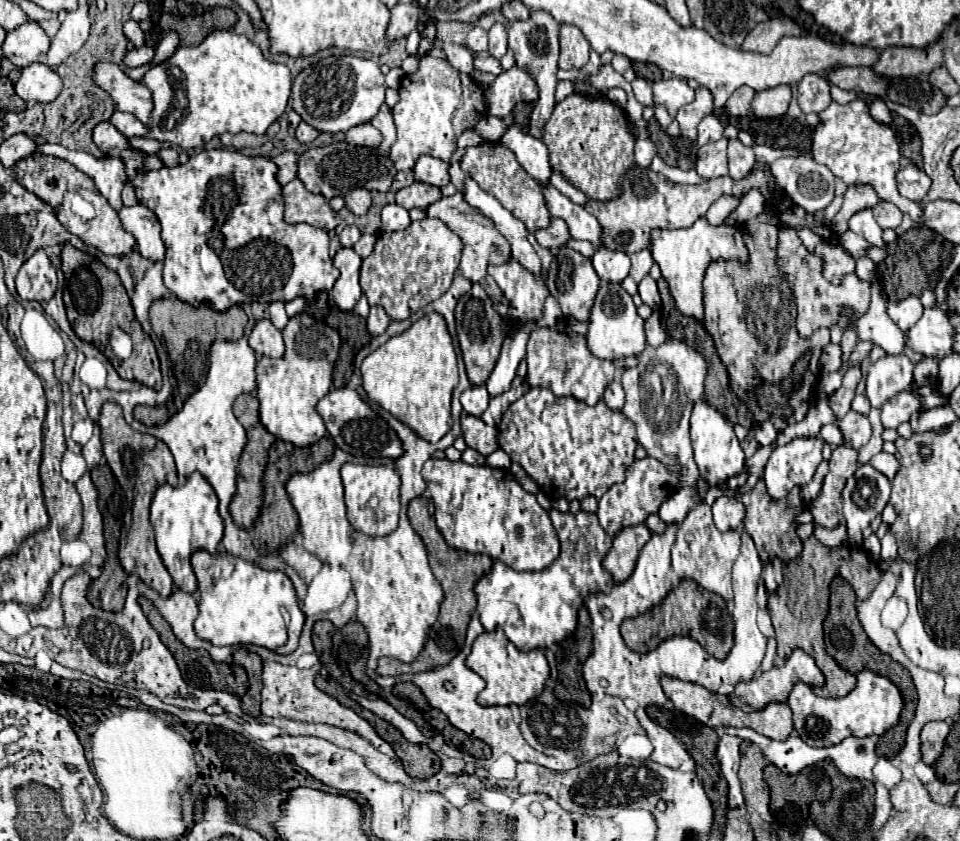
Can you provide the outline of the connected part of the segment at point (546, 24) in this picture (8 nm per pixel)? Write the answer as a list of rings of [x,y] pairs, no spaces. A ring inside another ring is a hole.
[[[533,11],[527,21],[515,21],[509,27],[509,49],[515,53],[515,63],[519,69],[527,71],[527,75],[537,83],[539,87],[539,99],[535,101],[533,115],[531,115],[531,135],[541,139],[543,125],[547,117],[553,111],[555,105],[555,87],[559,83],[557,79],[557,61],[559,61],[559,23],[551,19],[547,11]]]

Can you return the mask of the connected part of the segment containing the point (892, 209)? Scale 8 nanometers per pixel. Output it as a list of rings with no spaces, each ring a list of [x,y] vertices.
[[[887,201],[879,203],[873,209],[873,215],[875,215],[879,227],[883,227],[883,229],[887,229],[887,227],[897,229],[901,225],[901,219],[903,219],[903,213],[893,203],[887,203]]]

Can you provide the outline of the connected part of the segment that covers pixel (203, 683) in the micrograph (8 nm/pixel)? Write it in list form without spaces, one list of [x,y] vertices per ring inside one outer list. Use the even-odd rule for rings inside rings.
[[[141,597],[141,599],[139,599],[139,603],[141,603],[143,613],[147,615],[149,623],[151,623],[151,625],[155,627],[155,631],[159,633],[161,641],[167,645],[167,649],[169,649],[169,651],[173,653],[173,657],[177,659],[179,669],[181,669],[181,675],[183,675],[183,679],[185,679],[185,683],[187,683],[187,685],[197,687],[197,689],[226,689],[228,691],[233,691],[233,689],[236,690],[236,687],[238,687],[236,685],[239,685],[240,691],[237,691],[237,695],[241,697],[241,695],[245,693],[248,688],[248,677],[243,667],[233,665],[233,663],[215,663],[207,651],[203,651],[203,649],[189,649],[189,647],[185,647],[185,645],[183,645],[183,643],[181,643],[181,641],[175,637],[175,633],[171,631],[171,625],[169,625],[169,623],[167,623],[167,621],[165,621],[161,615],[159,615],[157,607],[155,607],[155,605],[153,605],[149,599]],[[231,669],[233,669],[233,673],[231,673]]]

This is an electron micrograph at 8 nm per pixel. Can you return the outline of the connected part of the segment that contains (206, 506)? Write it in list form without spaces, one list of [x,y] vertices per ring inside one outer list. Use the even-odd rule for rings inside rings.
[[[193,473],[185,485],[159,487],[151,503],[151,525],[155,529],[157,551],[175,585],[185,593],[193,593],[197,589],[197,579],[191,567],[193,551],[205,549],[217,553],[217,545],[223,539],[223,519],[219,515],[219,499],[213,487],[199,473]]]

